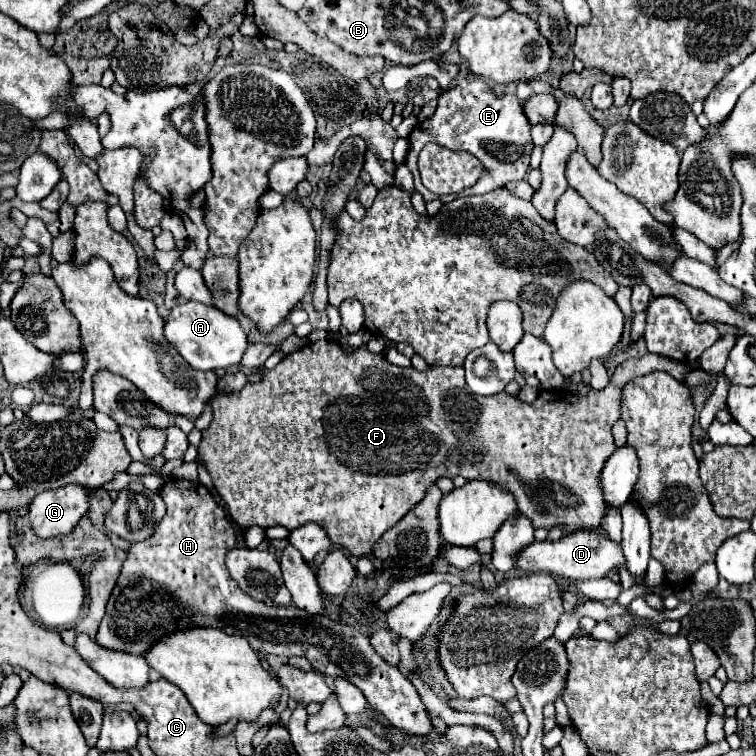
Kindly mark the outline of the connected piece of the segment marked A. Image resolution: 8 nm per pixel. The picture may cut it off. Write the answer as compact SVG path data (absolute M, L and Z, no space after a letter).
M184 302L170 310L164 326L166 340L180 352L180 356L194 370L216 370L228 368L232 364L240 364L242 354L248 346L246 334L240 322L214 306L204 306L200 302Z

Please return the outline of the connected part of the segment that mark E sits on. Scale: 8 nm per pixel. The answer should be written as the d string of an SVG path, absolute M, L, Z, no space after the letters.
M466 76L454 88L444 90L444 94L440 94L438 98L438 108L434 116L416 124L408 140L410 140L410 152L406 158L406 166L414 174L414 186L424 196L426 202L438 198L430 190L426 190L418 172L418 154L426 142L438 142L440 146L450 150L466 150L472 156L480 158L480 162L484 164L484 174L480 174L474 186L462 190L460 196L486 194L490 190L502 188L510 180L522 180L528 172L530 152L534 148L530 138L530 124L522 112L520 100L508 94L496 96L492 88L476 76Z

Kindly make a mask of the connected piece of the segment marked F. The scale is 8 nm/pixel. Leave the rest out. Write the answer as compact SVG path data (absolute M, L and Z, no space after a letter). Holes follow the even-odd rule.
M332 340L308 342L302 350L294 352L294 354L288 354L276 368L272 368L272 370L260 368L260 376L262 376L260 382L256 382L256 384L248 382L238 394L222 394L222 396L216 394L210 400L212 410L214 410L214 418L212 418L210 426L202 432L202 442L198 446L198 462L212 476L216 492L224 500L230 518L240 526L242 532L246 532L252 526L260 526L260 528L284 526L288 530L296 530L296 528L300 528L300 526L304 526L308 522L314 522L314 524L324 528L324 532L328 534L328 538L330 538L330 542L334 546L342 546L354 556L368 556L372 552L372 546L376 544L376 540L388 528L392 528L412 506L416 506L424 498L424 492L426 492L426 488L430 484L434 484L440 476L454 478L456 474L462 474L466 480L490 480L490 482L496 482L498 486L506 488L514 496L514 500L518 504L518 510L526 518L532 520L534 528L550 530L552 526L562 524L566 532L574 532L578 528L590 530L590 528L598 528L600 518L604 516L604 510L606 510L606 504L602 500L602 490L600 490L600 478L598 476L600 476L600 470L602 470L606 458L616 450L610 428L622 416L620 414L620 394L622 394L624 386L632 378L640 378L640 376L650 374L654 370L664 370L664 372L672 374L672 378L676 378L680 382L684 382L686 374L690 372L690 368L684 362L676 362L672 358L664 358L664 356L656 356L656 354L644 354L642 358L632 358L632 360L622 362L614 370L614 374L612 374L612 378L610 378L610 382L608 382L608 386L604 390L590 390L588 396L574 396L574 394L564 392L564 390L542 390L532 404L524 404L524 402L520 402L518 398L514 398L514 396L510 396L506 392L500 392L500 394L494 394L494 396L484 396L484 398L468 392L468 386L464 382L464 368L462 366L456 366L456 368L442 368L442 366L434 368L434 366L430 366L426 372L420 372L420 370L414 370L412 366L410 368L398 368L398 366L386 362L382 354L372 354L364 346L358 352L354 352L350 356L344 356L340 344L334 344ZM538 410L548 410L548 412L544 412L546 418L548 418L546 420L548 426L550 426L550 420L552 420L552 426L548 430L544 426L538 428ZM538 436L554 436L554 442L550 442L550 446L548 446L550 450L546 450L546 454L538 454ZM452 454L458 454L460 460L462 460L458 468L448 468L446 466L448 460L452 458Z

